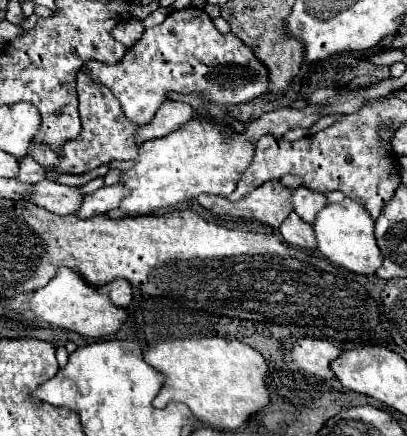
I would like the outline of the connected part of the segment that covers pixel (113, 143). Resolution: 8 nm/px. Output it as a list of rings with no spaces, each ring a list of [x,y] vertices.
[[[84,66],[78,70],[76,90],[80,92],[80,120],[82,120],[80,136],[74,142],[66,142],[60,152],[52,150],[46,144],[30,142],[32,146],[28,148],[28,156],[32,156],[44,170],[52,170],[58,174],[84,174],[112,160],[136,160],[138,144],[134,140],[134,134],[138,128],[124,116],[122,106],[114,98],[114,94],[104,84],[94,82],[90,74],[86,74]]]

